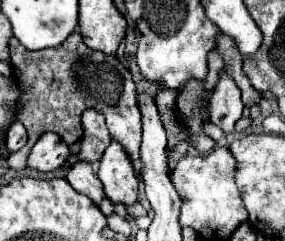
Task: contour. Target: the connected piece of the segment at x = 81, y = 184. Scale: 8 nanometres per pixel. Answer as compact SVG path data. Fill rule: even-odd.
M75 162L71 168L69 168L69 174L67 174L67 180L73 184L73 188L81 194L87 194L93 202L99 202L105 198L103 194L103 186L101 186L101 180L97 178L97 174L93 172L91 164L89 162Z

